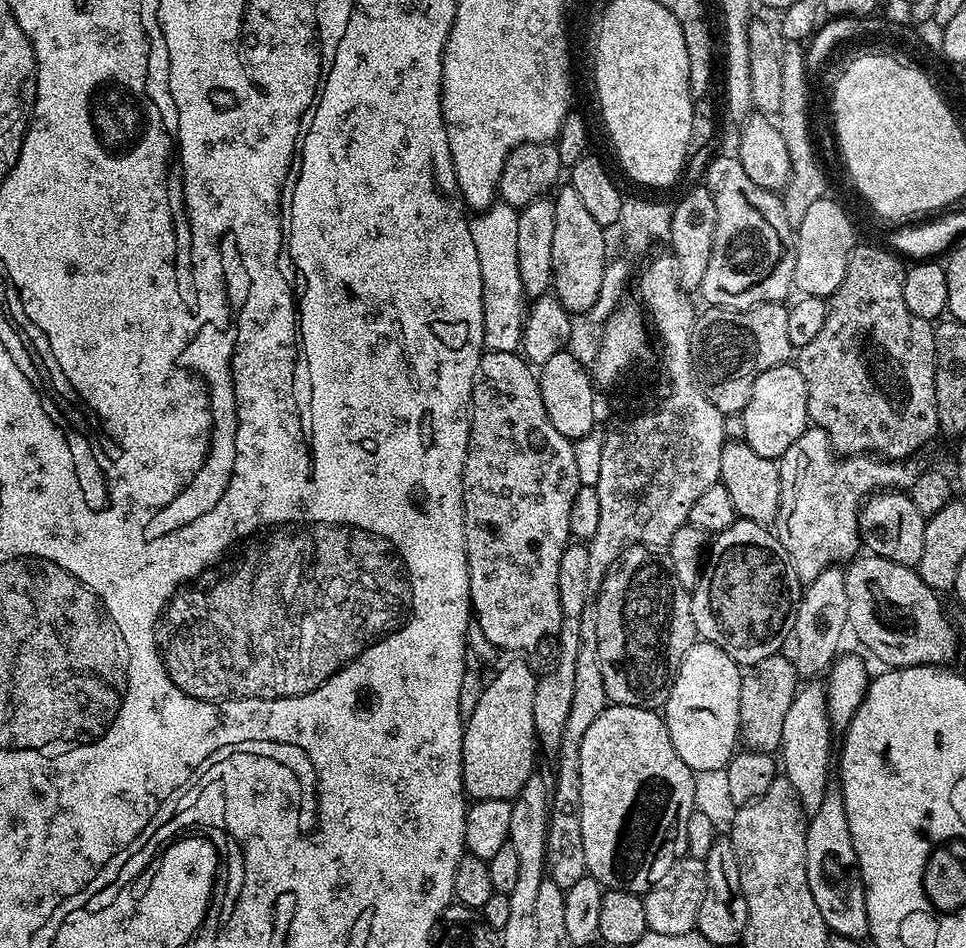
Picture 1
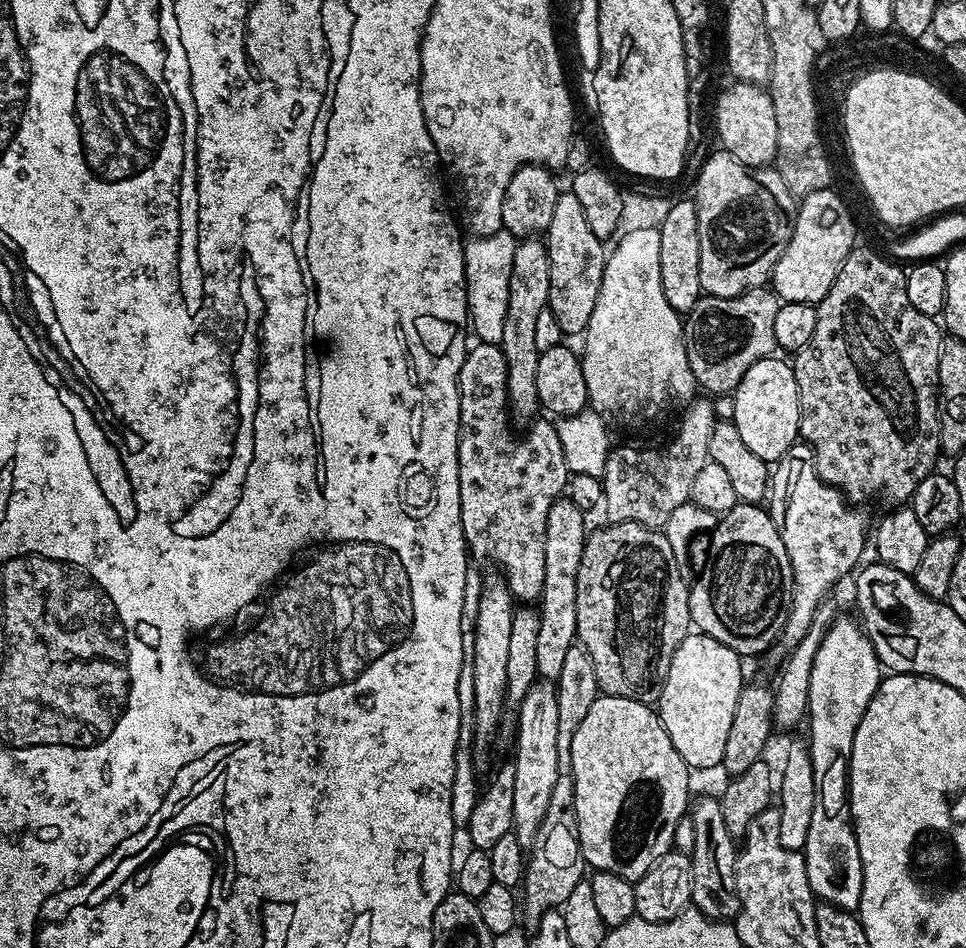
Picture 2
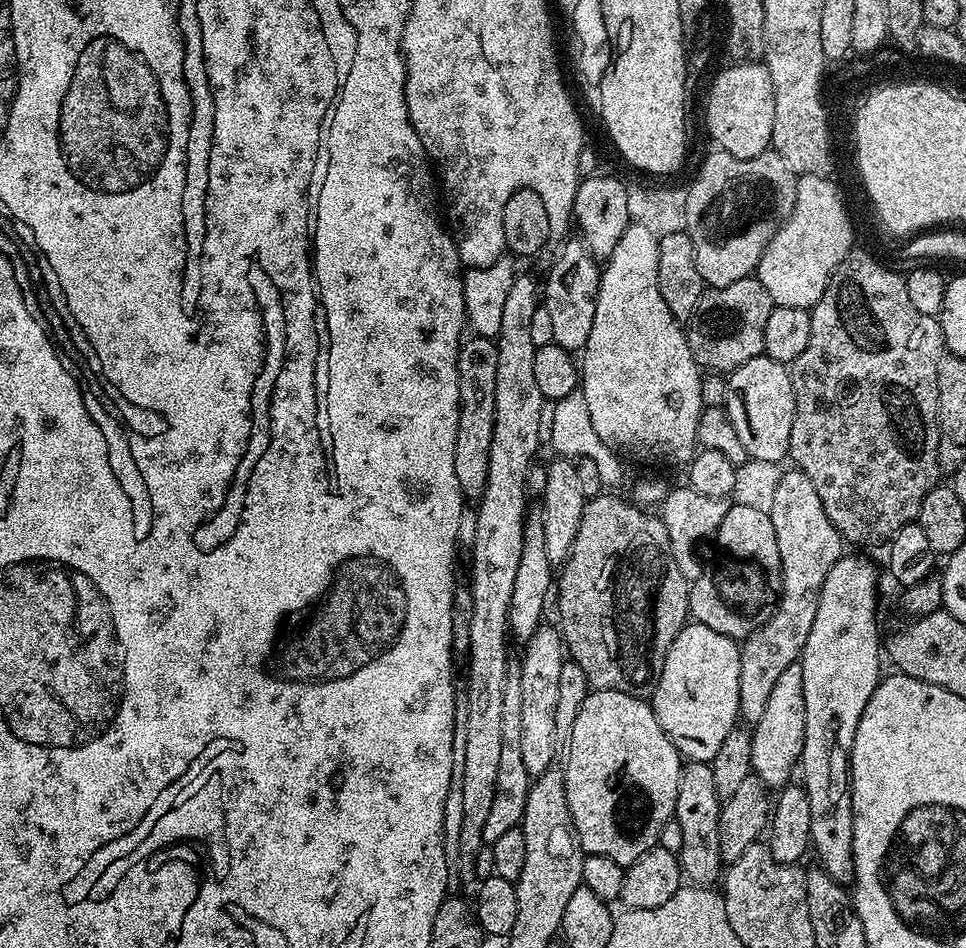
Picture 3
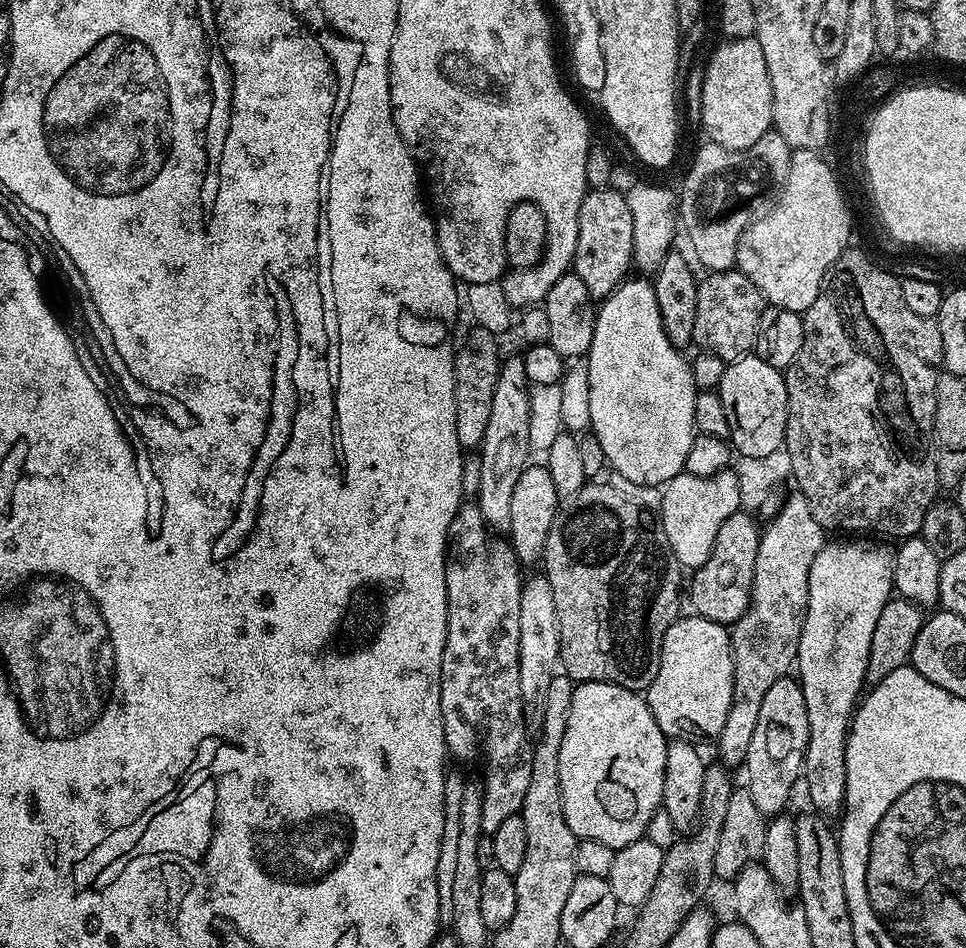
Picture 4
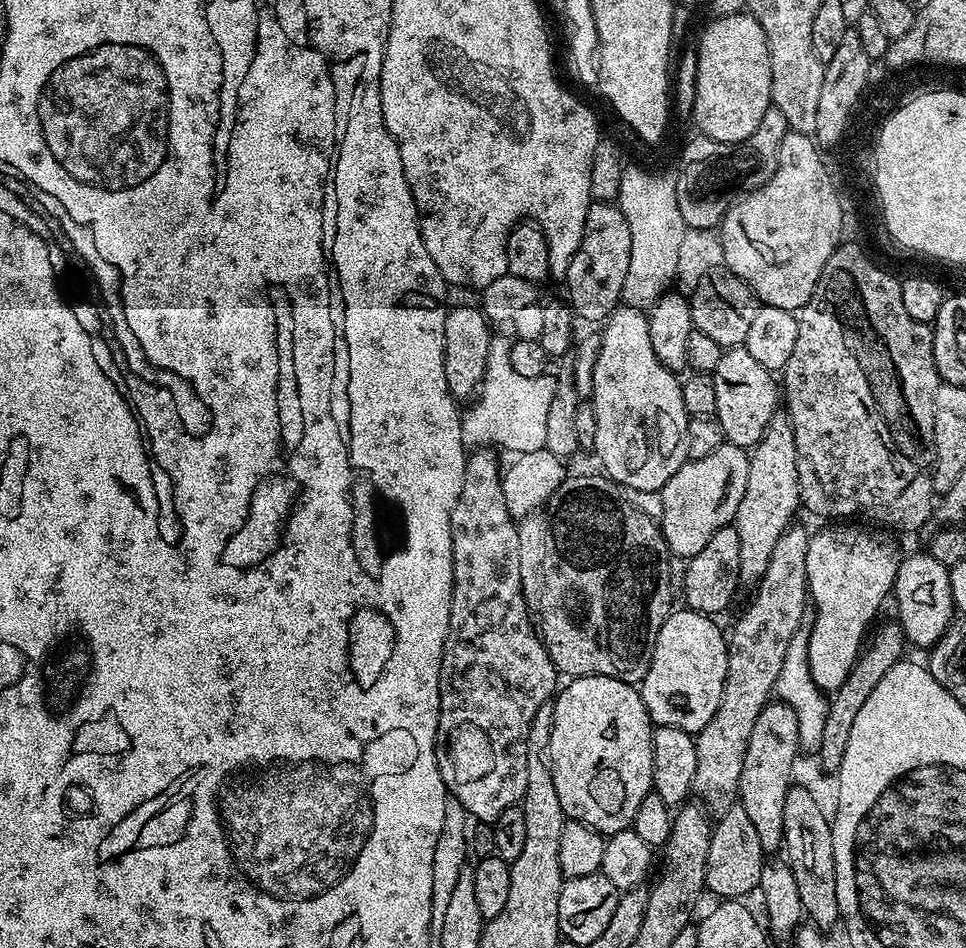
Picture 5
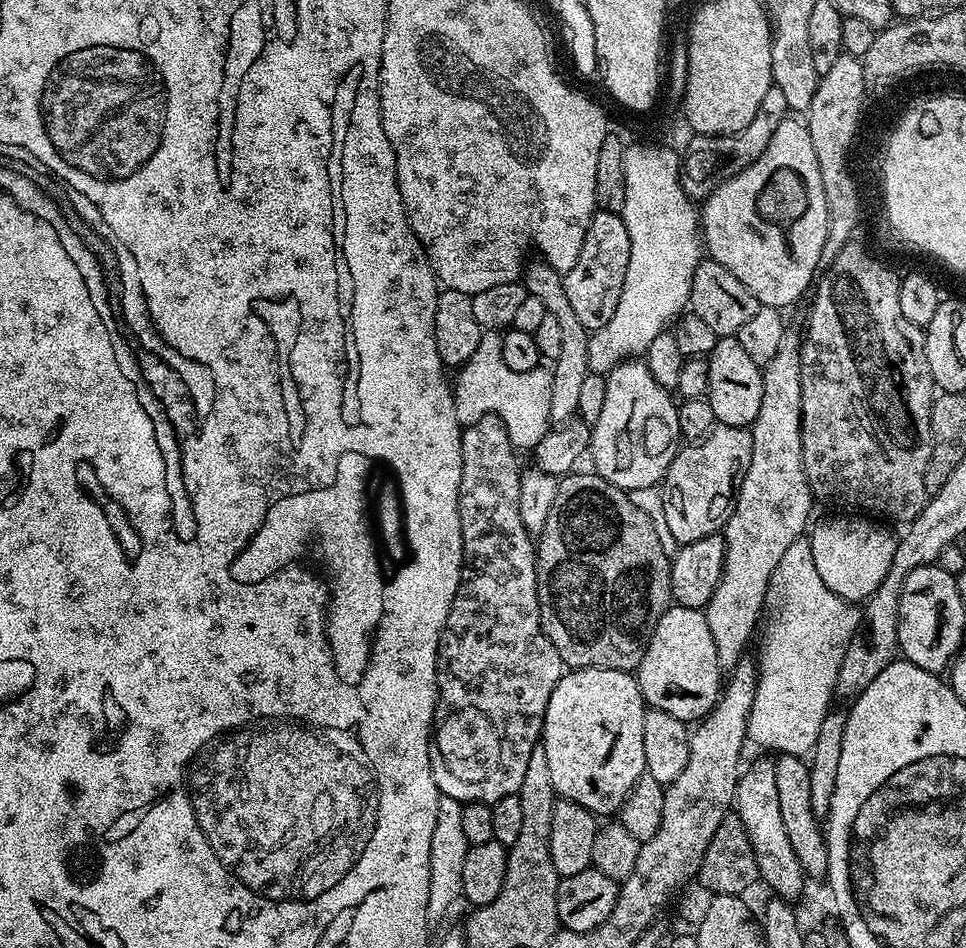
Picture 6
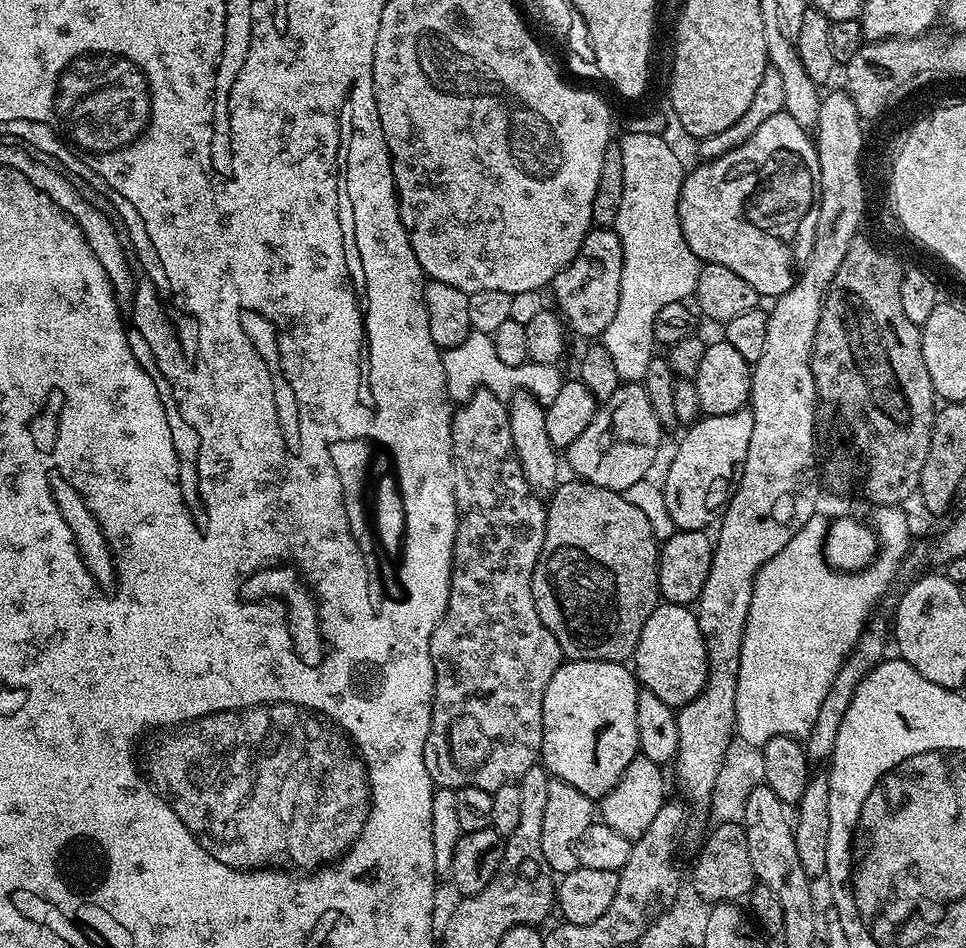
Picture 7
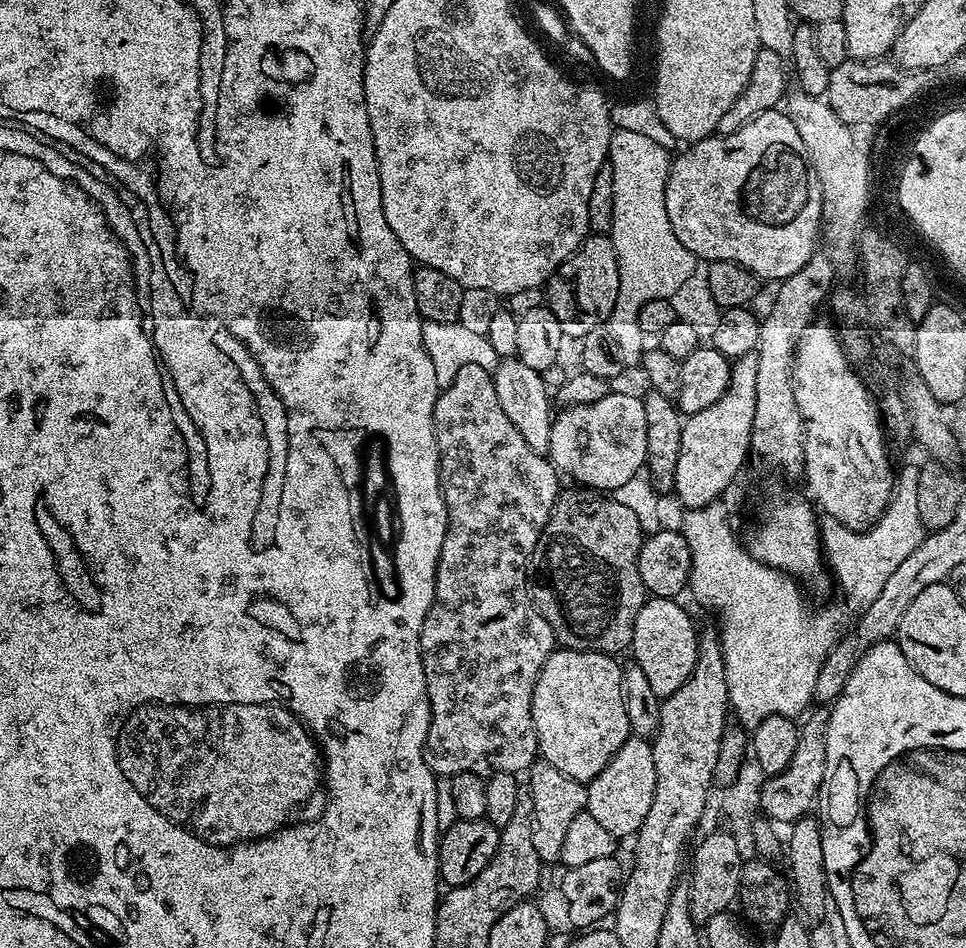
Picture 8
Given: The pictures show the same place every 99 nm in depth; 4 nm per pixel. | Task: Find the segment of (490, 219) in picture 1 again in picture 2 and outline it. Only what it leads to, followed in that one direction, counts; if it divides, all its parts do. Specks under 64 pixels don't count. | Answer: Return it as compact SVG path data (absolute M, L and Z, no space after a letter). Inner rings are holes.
M501 229L494 235L473 237L464 245L464 280L467 283L469 325L473 335L481 343L499 344L502 338L510 269L514 264L517 243L517 237Z

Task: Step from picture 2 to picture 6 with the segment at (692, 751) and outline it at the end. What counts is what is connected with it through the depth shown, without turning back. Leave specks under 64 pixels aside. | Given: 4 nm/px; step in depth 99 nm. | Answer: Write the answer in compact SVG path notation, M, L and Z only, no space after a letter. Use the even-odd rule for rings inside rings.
M669 606L662 614L662 618L658 618L658 626L654 626L654 634L646 646L646 654L642 654L642 662L634 675L648 708L657 708L685 722L703 720L722 695L722 676L720 680L722 669L718 662L718 649L714 646L710 626L706 626L703 611L698 608Z

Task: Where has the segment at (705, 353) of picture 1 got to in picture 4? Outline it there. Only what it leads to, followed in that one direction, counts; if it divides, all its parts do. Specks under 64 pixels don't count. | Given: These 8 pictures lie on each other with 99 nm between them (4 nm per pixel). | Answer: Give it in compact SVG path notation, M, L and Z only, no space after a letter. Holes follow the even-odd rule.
M739 270L708 272L705 277L698 283L698 310L692 331L695 347L725 362L749 355L755 349L758 326L766 307L763 294Z

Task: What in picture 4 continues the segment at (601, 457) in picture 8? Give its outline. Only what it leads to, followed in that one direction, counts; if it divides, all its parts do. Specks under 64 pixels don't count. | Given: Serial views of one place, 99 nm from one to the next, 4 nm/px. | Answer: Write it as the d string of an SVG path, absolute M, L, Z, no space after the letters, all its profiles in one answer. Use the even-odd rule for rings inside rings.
M625 279L624 283L606 297L603 301L600 311L596 313L596 325L594 326L594 338L590 342L590 350L586 357L588 365L589 392L590 392L590 432L591 435L602 442L602 454L606 454L608 459L607 467L613 468L611 471L623 480L629 480L631 483L651 484L663 486L669 480L673 480L679 472L684 471L686 454L690 454L693 436L697 435L696 423L694 422L694 402L696 401L697 386L692 377L692 365L685 358L685 353L681 349L675 348L666 338L664 327L662 326L662 314L658 314L658 298L654 294L652 284L644 280Z

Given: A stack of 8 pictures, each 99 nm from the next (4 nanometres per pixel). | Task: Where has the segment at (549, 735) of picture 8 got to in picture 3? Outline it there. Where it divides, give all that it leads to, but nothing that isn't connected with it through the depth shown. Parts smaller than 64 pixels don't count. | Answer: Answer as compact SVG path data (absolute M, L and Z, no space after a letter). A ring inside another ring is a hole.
M598 688L589 691L586 702L582 702L582 710L578 710L578 718L574 718L574 730L566 741L566 747L568 747L568 760L563 761L564 777L566 778L566 802L572 815L570 823L575 831L576 839L580 842L580 851L589 856L614 858L614 862L625 866L638 862L638 858L642 858L642 854L646 854L659 845L662 826L666 826L666 822L673 820L676 815L678 778L682 767L680 751L662 730L658 718L652 713L651 703L645 702L639 696L622 694L618 690L602 690Z

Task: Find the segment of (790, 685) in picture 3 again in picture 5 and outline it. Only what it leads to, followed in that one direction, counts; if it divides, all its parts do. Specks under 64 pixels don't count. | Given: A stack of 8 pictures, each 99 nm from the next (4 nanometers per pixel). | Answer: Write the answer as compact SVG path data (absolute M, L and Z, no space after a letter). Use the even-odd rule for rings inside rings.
M770 702L758 714L754 734L750 734L750 746L746 746L746 758L742 762L742 778L738 803L744 807L754 830L762 842L765 854L776 854L784 843L782 830L782 805L792 780L792 767L796 764L796 752L801 751L798 742L798 718L788 704Z

